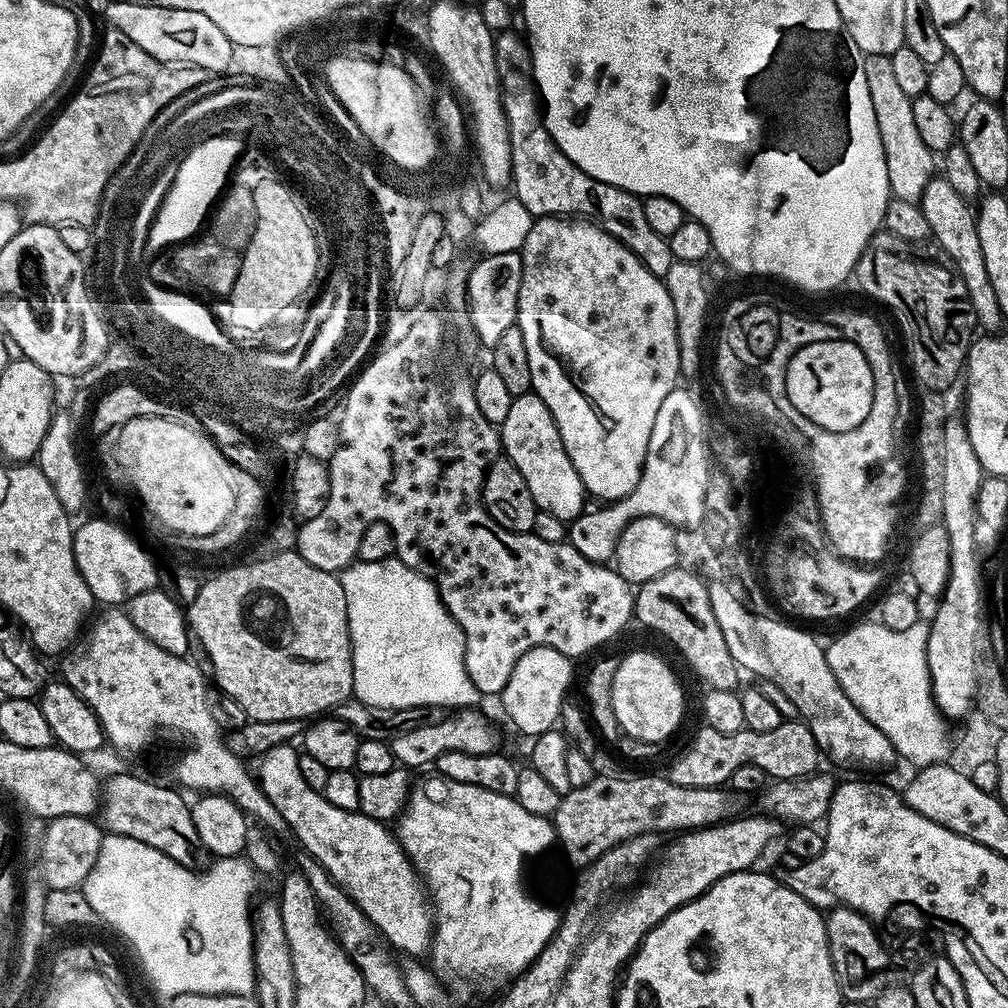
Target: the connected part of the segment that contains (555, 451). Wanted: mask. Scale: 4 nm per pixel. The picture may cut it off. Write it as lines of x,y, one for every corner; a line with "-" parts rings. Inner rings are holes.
533,391
515,397
510,414
506,414
506,422
499,425
498,431
503,451
522,478
526,478
526,486
530,486
537,509
554,514
565,522
576,520
586,508
584,483
566,454
560,431
546,402

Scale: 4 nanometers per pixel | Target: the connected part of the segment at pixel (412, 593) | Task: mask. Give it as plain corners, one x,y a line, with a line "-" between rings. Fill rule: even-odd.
398,558
379,560
378,562
366,562
360,560
352,563
351,566
339,573
342,582
342,590
346,594
346,610
348,611
348,629
350,630
350,642
352,643
352,691
355,699
361,700
363,704
378,706
379,708
431,708
449,704
452,710
463,710
469,706
479,705
482,694
474,686
474,682
468,680
468,675
464,669
464,635
462,630
454,622
454,618
440,601
440,592
435,584
423,576
421,572
414,571
410,566
406,566

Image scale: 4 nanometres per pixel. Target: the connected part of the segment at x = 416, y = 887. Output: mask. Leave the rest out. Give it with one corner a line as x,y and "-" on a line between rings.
291,743
276,745
259,757
256,781
264,796
273,803
274,808
286,822
289,833
295,838
303,851
310,853
319,864
326,869
332,879
355,901
365,916
373,922
391,946
405,950
405,955
418,958
429,951
431,937
434,933
434,918
426,901
416,869
404,853
399,840
381,821
369,818
362,812
338,810
336,806
326,801
323,793
306,785
306,780
298,767
301,755
292,748

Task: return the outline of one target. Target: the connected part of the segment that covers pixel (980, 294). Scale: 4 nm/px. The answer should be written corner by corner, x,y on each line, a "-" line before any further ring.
934,176
927,183
918,205
928,222
931,239
948,255
950,262
954,262
962,282
966,282
966,294
977,325
1005,323
1006,318
998,306
998,294
994,294
990,274
986,274
986,258
982,258
982,242
978,242
978,226
971,205
943,176

